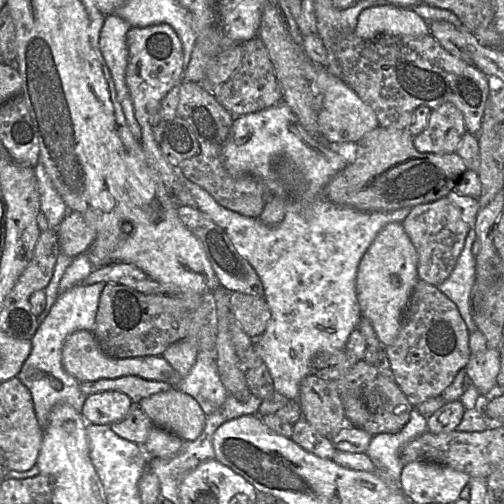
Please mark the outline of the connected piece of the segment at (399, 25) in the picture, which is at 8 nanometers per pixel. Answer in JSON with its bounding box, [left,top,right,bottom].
[355,4,430,39]

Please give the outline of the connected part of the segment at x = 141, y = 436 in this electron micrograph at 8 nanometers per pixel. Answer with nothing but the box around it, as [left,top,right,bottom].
[111,406,159,445]

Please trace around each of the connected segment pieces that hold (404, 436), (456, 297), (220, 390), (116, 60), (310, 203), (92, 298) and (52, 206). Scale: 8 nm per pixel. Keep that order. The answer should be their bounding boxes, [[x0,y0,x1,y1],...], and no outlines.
[[365,408,427,489],[437,227,480,331],[173,349,228,415],[99,14,141,140],[185,101,413,400],[17,252,107,429],[34,164,68,231]]

